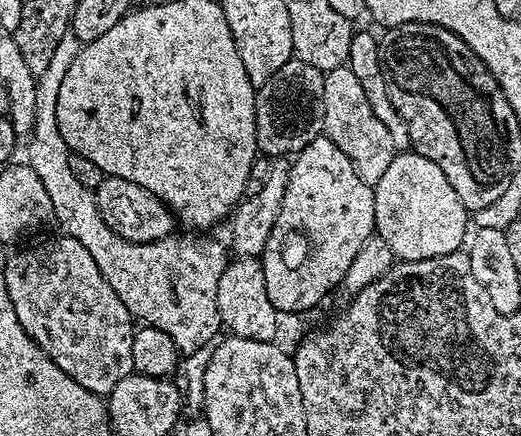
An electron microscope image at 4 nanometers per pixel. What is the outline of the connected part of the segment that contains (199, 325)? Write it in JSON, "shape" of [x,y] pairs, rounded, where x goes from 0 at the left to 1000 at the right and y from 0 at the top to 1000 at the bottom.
{"shape":[[[134,76],[121,78],[119,85],[113,87],[111,101],[104,106],[102,112],[102,135],[94,140],[94,149],[69,174],[67,181],[67,204],[65,204],[65,268],[63,268],[63,287],[60,289],[56,307],[50,312],[48,326],[52,326],[52,365],[48,365],[50,381],[56,381],[63,388],[63,397],[71,397],[71,406],[79,411],[79,424],[86,429],[86,443],[94,447],[94,461],[98,463],[98,489],[104,502],[104,509],[109,514],[113,509],[113,530],[123,539],[131,539],[132,544],[140,544],[140,553],[152,553],[155,562],[163,567],[165,578],[171,580],[171,589],[179,594],[179,608],[186,608],[186,617],[194,626],[194,635],[202,647],[211,654],[217,663],[217,672],[225,672],[225,681],[232,690],[232,700],[240,700],[240,709],[248,720],[251,720],[253,734],[265,736],[269,743],[299,750],[313,764],[321,764],[324,773],[336,784],[336,796],[344,810],[367,814],[372,805],[382,805],[390,794],[395,791],[397,784],[403,782],[405,775],[413,768],[413,757],[422,757],[424,743],[420,739],[420,711],[417,709],[417,690],[413,683],[417,681],[417,644],[424,635],[424,626],[428,619],[436,615],[440,601],[438,578],[432,573],[428,578],[428,567],[418,557],[413,548],[336,548],[338,544],[322,544],[319,548],[305,548],[299,557],[250,557],[248,553],[240,553],[232,546],[232,541],[217,534],[213,525],[198,507],[194,507],[194,498],[186,489],[186,475],[182,470],[182,452],[180,445],[169,431],[159,429],[152,415],[144,406],[140,406],[140,397],[132,397],[132,378],[129,376],[129,360],[132,353],[132,342],[125,333],[125,323],[117,314],[117,305],[109,296],[109,264],[106,259],[106,250],[109,245],[109,213],[113,211],[113,190],[125,177],[125,167],[129,165],[129,154],[132,147],[144,138],[146,128],[152,126],[155,115],[155,94],[146,87],[144,80]]]}

